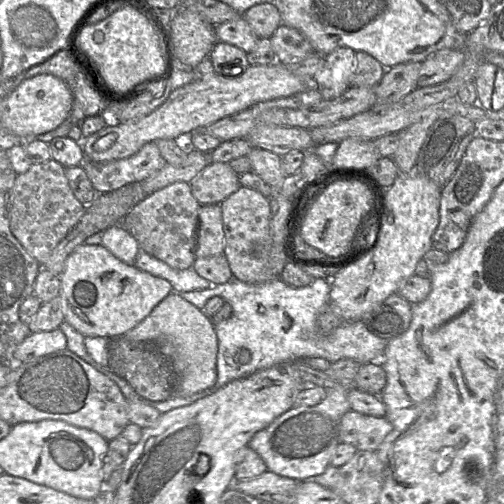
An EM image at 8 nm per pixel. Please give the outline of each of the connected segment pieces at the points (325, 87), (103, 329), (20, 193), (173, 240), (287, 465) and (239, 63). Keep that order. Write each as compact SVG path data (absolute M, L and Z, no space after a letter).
M339 47L324 56L324 66L313 78L313 85L319 90L322 99L331 100L341 96L351 86L351 76L355 66L356 52L348 47Z
M101 244L78 245L67 257L60 281L64 321L85 337L124 336L173 292L168 280L121 261Z
M55 159L40 164L32 164L27 172L18 174L13 188L10 228L27 252L42 266L50 259L58 244L76 226L85 214L86 206L74 195L65 175L65 167Z
M178 181L145 197L127 213L121 225L137 240L141 250L172 268L184 270L193 267L196 259L200 208L190 183Z
M329 389L324 400L311 407L292 407L257 432L248 446L265 462L268 471L299 482L322 474L340 443L340 421L350 410L345 389Z
M216 41L208 57L214 72L226 77L239 76L250 66L246 52L221 41Z

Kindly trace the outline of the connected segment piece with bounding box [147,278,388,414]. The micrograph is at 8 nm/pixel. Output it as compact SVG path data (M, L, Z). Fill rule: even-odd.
M232 278L207 289L179 293L200 310L204 310L207 301L214 296L222 297L233 308L229 319L214 325L218 340L217 380L212 387L188 397L172 395L165 401L147 403L164 414L193 404L233 380L283 362L309 357L324 358L330 363L342 359L353 359L361 365L379 363L388 341L372 334L361 320L343 322L329 334L320 332L318 318L329 306L329 287L331 281L320 278L315 278L310 285L302 288L292 287L281 278L261 284L249 284Z

